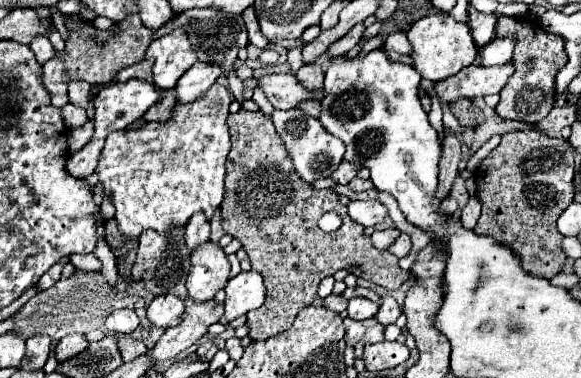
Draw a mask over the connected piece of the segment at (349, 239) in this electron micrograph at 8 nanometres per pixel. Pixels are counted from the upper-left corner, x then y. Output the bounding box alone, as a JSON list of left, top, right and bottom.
[221,108,411,340]

